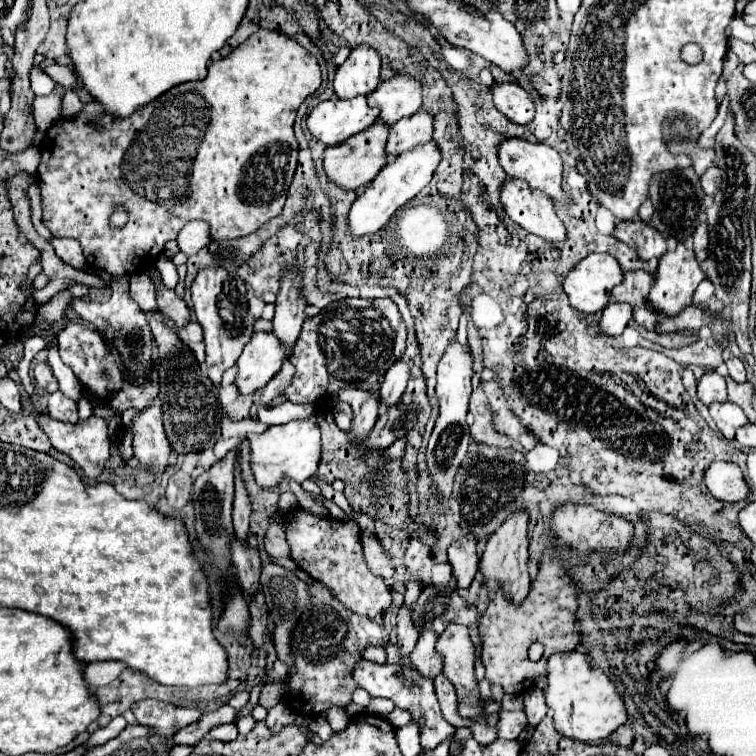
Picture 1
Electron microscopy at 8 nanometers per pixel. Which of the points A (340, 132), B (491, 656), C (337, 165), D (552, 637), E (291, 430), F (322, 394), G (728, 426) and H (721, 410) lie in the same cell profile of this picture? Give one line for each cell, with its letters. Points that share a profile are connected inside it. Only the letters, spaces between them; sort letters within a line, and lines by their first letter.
A
B D
C
E
F
G H

